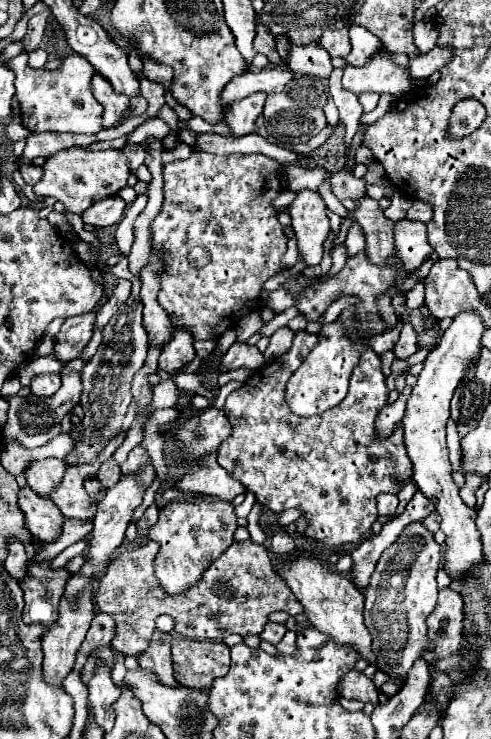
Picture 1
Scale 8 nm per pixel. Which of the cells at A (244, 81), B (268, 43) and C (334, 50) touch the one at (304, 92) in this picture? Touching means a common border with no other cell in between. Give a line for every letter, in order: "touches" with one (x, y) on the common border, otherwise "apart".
A: touches (284, 87)
B: apart
C: apart

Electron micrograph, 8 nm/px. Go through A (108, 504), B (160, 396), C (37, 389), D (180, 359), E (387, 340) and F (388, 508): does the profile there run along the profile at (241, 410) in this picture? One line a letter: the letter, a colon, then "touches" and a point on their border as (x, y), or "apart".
A: apart
B: apart
C: apart
D: apart
E: touches (374, 351)
F: touches (380, 494)

